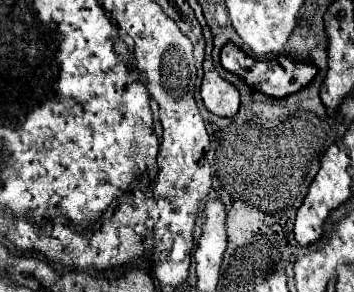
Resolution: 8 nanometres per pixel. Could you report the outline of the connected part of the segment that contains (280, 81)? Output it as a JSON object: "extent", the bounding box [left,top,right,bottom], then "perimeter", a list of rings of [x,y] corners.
{"extent":[221,43,317,97],"perimeter":[[[227,43],[221,51],[221,65],[223,69],[239,75],[251,89],[257,89],[269,97],[287,97],[289,93],[297,93],[297,89],[305,89],[309,81],[315,79],[317,69],[309,63],[295,63],[289,57],[277,57],[273,61],[253,61],[249,55],[245,55],[241,49],[237,49],[233,43]]]}

